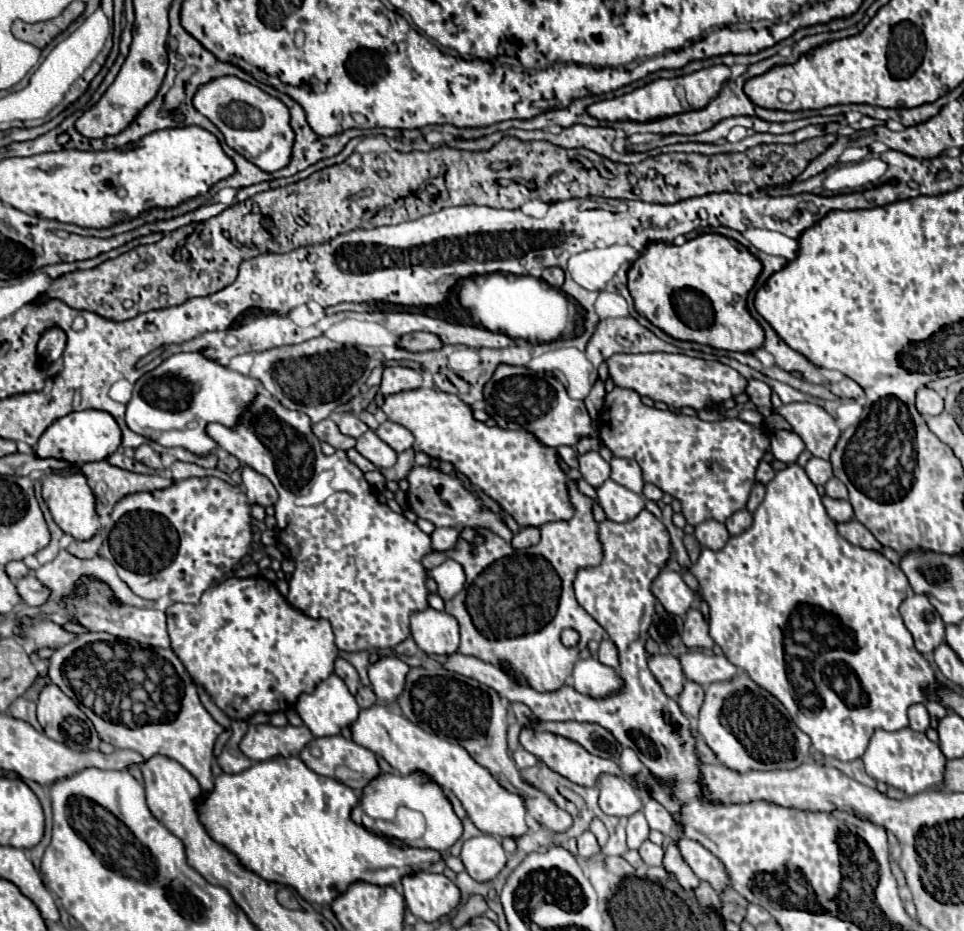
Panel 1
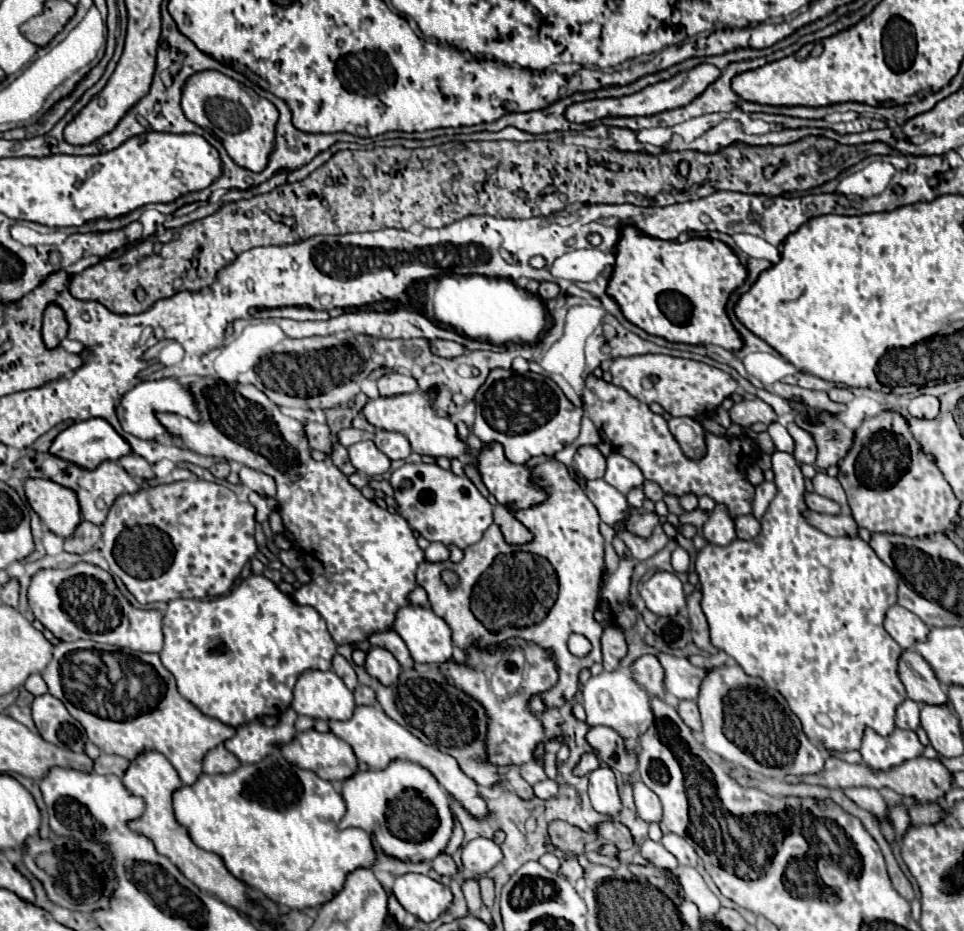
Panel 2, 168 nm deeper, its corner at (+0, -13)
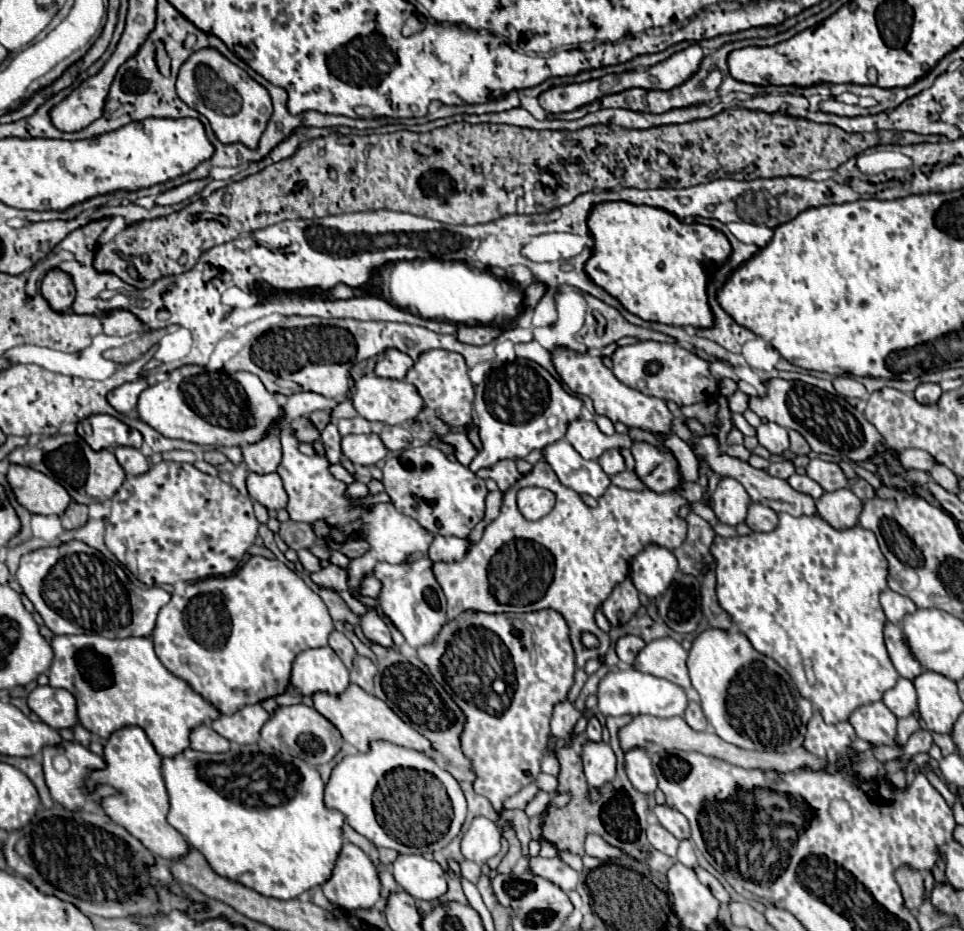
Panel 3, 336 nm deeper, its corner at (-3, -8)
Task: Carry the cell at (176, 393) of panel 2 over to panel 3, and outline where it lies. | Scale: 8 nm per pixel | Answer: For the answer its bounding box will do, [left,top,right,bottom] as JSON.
[107,379,149,413]

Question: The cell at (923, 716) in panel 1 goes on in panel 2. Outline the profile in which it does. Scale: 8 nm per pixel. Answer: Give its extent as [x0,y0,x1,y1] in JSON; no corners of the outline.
[896,700,920,730]

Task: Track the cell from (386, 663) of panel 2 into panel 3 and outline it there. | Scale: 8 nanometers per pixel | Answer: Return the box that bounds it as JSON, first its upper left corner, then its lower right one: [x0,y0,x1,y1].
[359,607,393,647]

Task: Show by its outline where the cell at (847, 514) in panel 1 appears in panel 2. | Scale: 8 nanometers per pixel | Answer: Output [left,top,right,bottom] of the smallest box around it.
[806,492,840,514]

